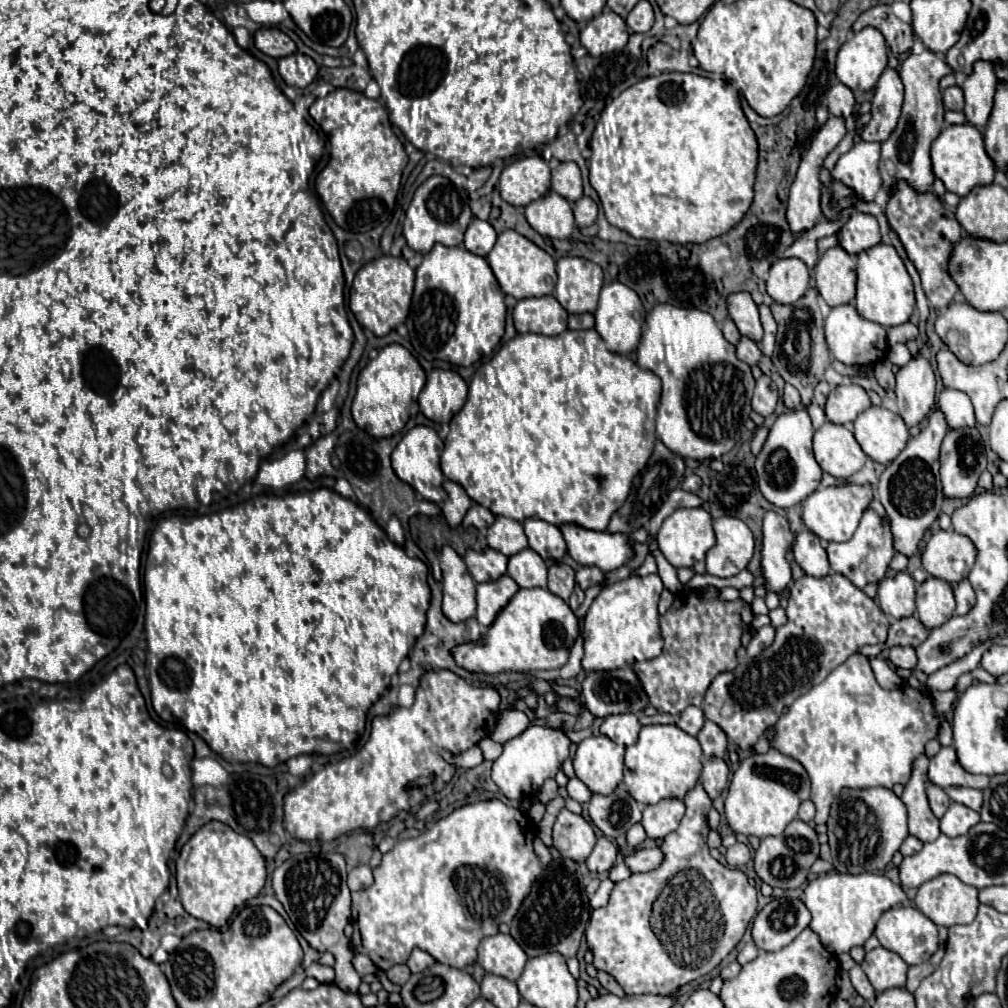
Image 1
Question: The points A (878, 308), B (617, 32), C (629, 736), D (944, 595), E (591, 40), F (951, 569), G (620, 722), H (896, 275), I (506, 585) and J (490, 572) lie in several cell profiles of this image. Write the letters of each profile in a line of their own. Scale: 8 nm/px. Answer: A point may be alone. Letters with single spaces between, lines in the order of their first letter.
A H
B E
C G
D
F
I
J

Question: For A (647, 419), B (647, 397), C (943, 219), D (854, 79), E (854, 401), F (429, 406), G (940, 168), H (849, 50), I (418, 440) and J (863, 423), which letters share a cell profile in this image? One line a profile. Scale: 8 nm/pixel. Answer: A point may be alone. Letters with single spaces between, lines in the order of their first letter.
A B
C
D H
E
F
G
I
J

